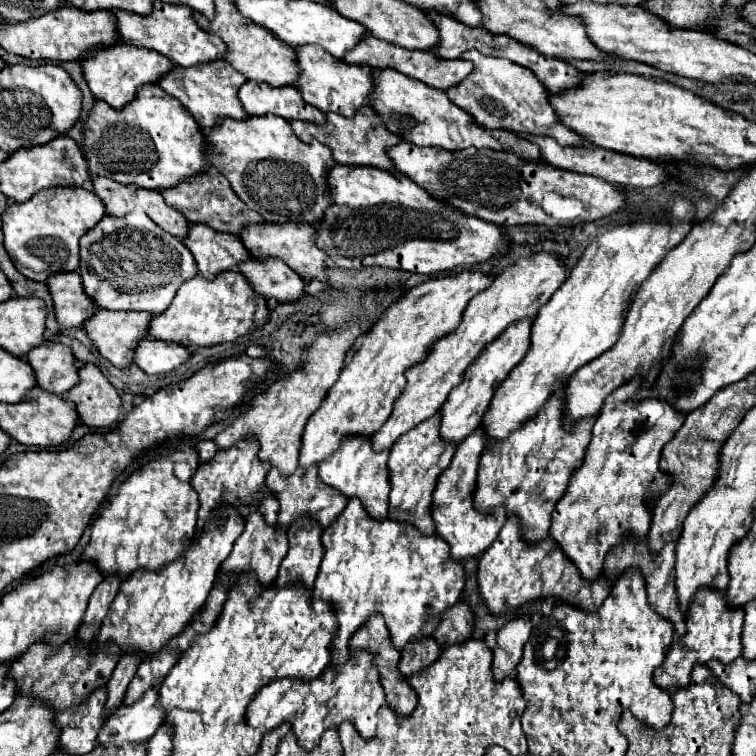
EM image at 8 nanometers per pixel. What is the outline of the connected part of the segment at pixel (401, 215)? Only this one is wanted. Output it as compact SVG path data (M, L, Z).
M336 164L328 172L328 188L332 206L324 212L324 218L314 224L314 242L318 242L318 248L322 248L338 268L360 270L362 264L398 268L416 274L436 274L454 268L470 268L494 254L508 252L508 238L502 236L502 230L496 224L478 220L476 216L466 216L464 212L434 200L426 190L396 170L382 172L380 168L346 168Z

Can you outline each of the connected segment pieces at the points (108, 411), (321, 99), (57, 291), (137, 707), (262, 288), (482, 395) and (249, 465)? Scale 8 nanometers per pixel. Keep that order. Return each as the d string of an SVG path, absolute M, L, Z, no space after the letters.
M92 362L80 364L78 376L78 384L70 392L64 392L62 398L76 406L82 424L90 428L114 428L122 404L116 388Z
M294 48L298 52L298 64L302 64L302 80L298 80L296 88L302 92L302 98L326 112L336 112L342 116L354 116L360 106L368 104L372 92L372 68L346 64L342 60L334 60L330 52L322 52L322 48Z
M78 272L50 276L50 280L46 280L46 286L52 294L54 314L60 326L82 326L94 314L94 302L82 292L82 280Z
M158 688L144 692L140 700L126 706L122 704L102 726L98 740L102 744L146 742L162 724L162 708L158 708Z
M246 260L238 272L246 276L254 292L278 302L296 300L306 288L302 278L292 268L286 268L282 260Z
M520 320L518 324L510 324L510 328L506 328L506 332L498 336L498 340L494 340L494 344L488 344L482 350L482 356L478 356L478 360L470 366L470 370L466 370L466 380L462 380L462 384L458 384L454 392L450 392L450 400L446 400L446 404L442 404L440 408L442 438L456 440L460 444L470 432L474 432L480 426L482 412L490 408L490 400L496 388L510 374L510 370L526 356L530 348L530 326L532 320Z
M240 440L238 444L234 444L234 448L228 448L226 452L216 452L212 460L202 462L192 478L192 486L198 492L200 500L196 532L202 532L202 526L206 524L210 514L220 508L222 502L236 506L244 518L248 518L250 512L258 510L268 524L274 524L278 518L278 502L274 500L274 496L270 496L270 492L266 492L264 478L268 470L270 468L266 468L266 464L258 460L258 444L254 444L254 440Z

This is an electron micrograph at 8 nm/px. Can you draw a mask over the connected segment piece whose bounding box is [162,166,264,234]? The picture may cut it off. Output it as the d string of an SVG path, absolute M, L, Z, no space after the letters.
M214 166L206 168L206 172L202 172L202 176L196 176L194 180L182 180L182 184L176 184L174 188L166 188L166 192L162 192L162 196L166 198L166 204L176 208L178 212L184 212L188 222L192 222L192 224L202 222L218 232L238 234L246 224L264 222L262 216L258 216L258 212L250 210L236 196L236 192L230 188L228 180Z

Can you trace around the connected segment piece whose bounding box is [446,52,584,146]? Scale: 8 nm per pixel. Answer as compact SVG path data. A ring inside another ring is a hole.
M466 52L466 56L462 58L474 64L474 72L466 76L462 84L448 88L446 94L456 106L466 110L480 126L488 130L510 130L552 136L562 146L584 144L582 136L578 136L558 120L548 102L546 88L530 70L518 68L518 64L510 64L510 60L494 60L494 56L482 56L480 52Z

